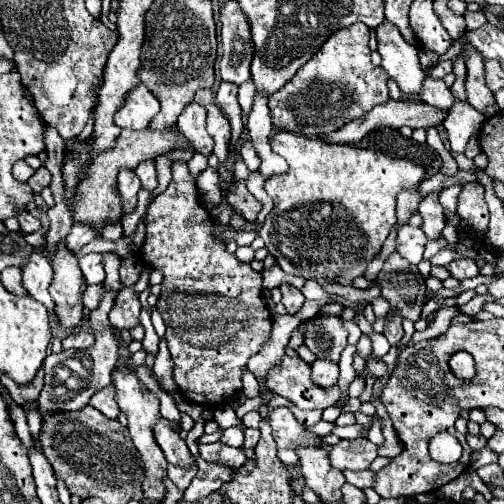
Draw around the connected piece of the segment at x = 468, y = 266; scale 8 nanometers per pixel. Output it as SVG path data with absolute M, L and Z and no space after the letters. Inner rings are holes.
M456 259L452 263L446 265L446 269L450 271L450 275L458 281L466 279L466 277L476 277L478 275L478 265L472 259Z

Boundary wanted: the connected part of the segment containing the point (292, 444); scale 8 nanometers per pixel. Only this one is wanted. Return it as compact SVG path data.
M276 407L270 413L270 425L272 425L272 437L278 445L278 459L288 467L294 467L298 463L296 447L300 447L300 445L322 445L320 437L306 431L296 421L296 417L292 415L292 411L288 407Z

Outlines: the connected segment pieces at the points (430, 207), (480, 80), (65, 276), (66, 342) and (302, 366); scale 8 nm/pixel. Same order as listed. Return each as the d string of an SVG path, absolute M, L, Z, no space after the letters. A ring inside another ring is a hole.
M434 191L434 193L428 193L426 197L424 197L424 201L420 203L420 207L418 207L418 213L422 215L422 219L424 219L424 233L426 233L426 237L432 241L432 239L440 239L440 235L442 235L442 229L444 229L444 225L446 225L446 221L444 221L444 209L440 207L440 201L438 201L438 195L440 195L440 191Z
M462 43L462 53L468 57L466 59L466 67L468 67L468 75L466 75L466 101L476 109L476 111L484 111L488 105L494 103L494 95L492 91L486 87L484 83L484 57L476 51L466 51L466 43Z
M60 245L50 259L54 277L50 283L50 295L56 303L56 319L64 329L74 329L82 319L82 293L86 289L84 275L80 273L78 259Z
M86 331L70 333L62 339L62 349L88 349L94 343L94 337Z
M284 357L268 373L268 389L280 397L292 401L298 409L320 409L332 407L340 399L340 389L320 389L312 381L310 363L300 357Z

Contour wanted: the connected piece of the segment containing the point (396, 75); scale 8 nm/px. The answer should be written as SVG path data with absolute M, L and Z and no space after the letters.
M384 21L376 29L376 39L384 71L400 85L404 95L416 99L426 77L418 63L418 49L406 43L398 27L390 21Z

